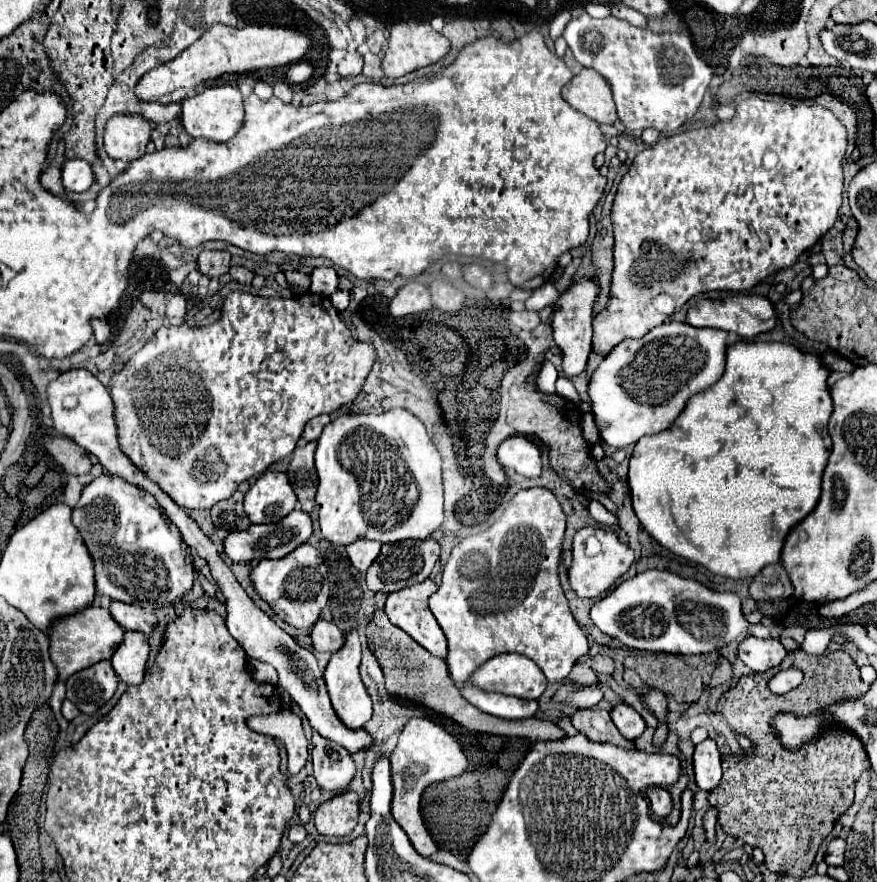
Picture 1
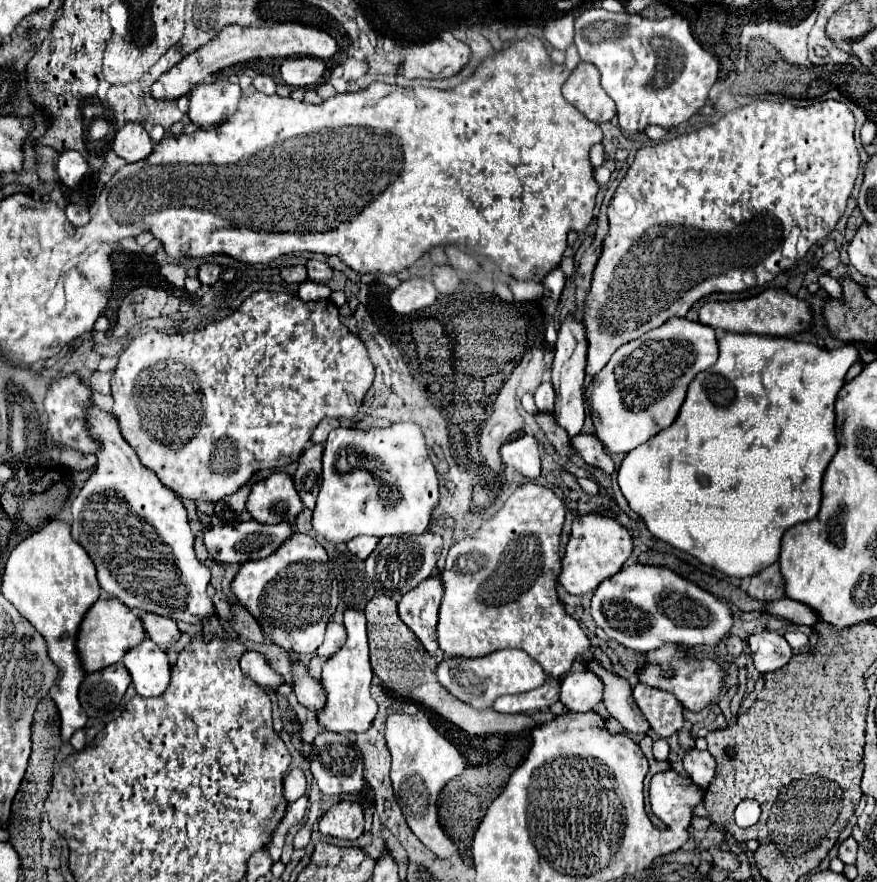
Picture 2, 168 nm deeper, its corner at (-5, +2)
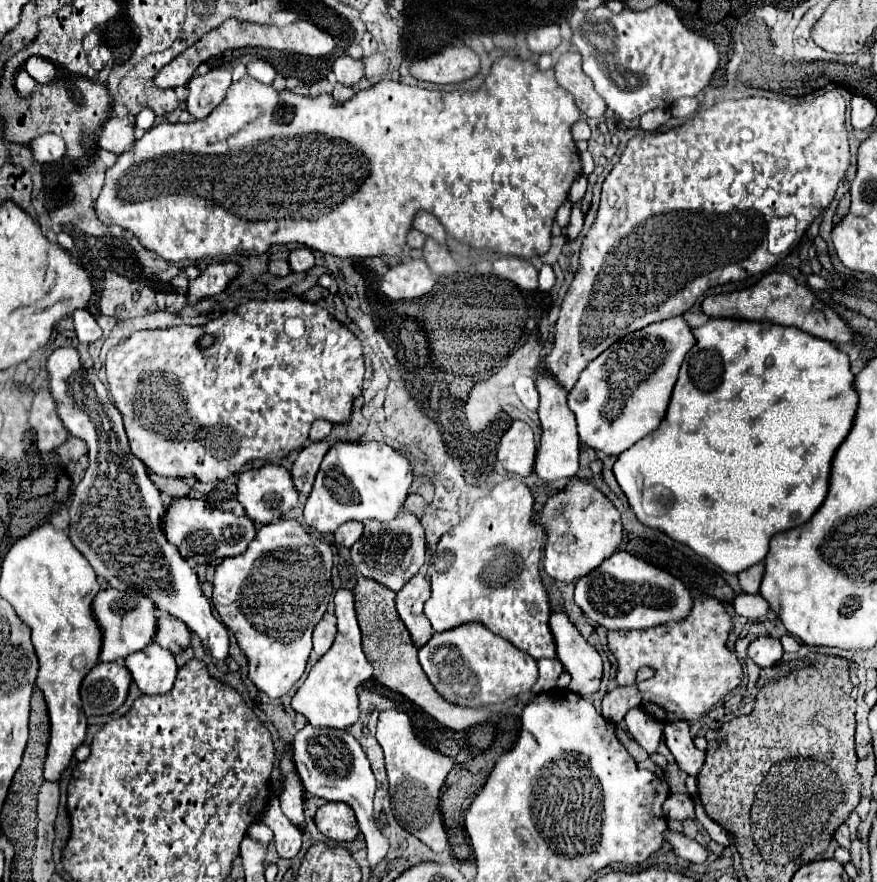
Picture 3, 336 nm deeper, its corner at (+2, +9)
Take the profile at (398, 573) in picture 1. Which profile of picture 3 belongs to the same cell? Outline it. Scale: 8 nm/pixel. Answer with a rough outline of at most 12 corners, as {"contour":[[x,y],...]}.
{"contour":[[417,516],[365,522],[351,558],[399,592],[425,562]]}

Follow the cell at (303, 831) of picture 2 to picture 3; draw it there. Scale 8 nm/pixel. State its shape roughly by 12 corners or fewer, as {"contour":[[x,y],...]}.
{"contour":[[271,796],[263,822],[275,834],[281,858],[297,856],[301,832]]}

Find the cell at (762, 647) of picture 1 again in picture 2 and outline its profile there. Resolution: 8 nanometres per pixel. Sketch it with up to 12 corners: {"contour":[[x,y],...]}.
{"contour":[[776,631],[750,635],[760,673],[784,667],[792,653]]}

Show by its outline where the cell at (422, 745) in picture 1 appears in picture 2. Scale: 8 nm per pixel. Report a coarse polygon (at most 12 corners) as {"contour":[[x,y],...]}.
{"contour":[[392,713],[384,739],[394,795],[412,833],[440,859],[442,787],[466,767],[424,715]]}

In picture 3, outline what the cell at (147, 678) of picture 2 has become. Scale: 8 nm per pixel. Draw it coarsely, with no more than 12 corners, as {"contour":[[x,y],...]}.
{"contour":[[151,642],[125,658],[143,694],[171,690],[177,664]]}

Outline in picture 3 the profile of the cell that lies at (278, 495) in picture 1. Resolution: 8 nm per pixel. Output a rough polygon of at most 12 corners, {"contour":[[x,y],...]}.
{"contour":[[267,464],[239,474],[239,502],[261,524],[297,506],[291,474]]}

